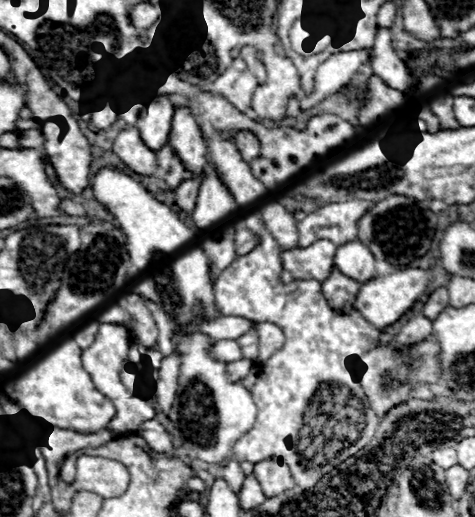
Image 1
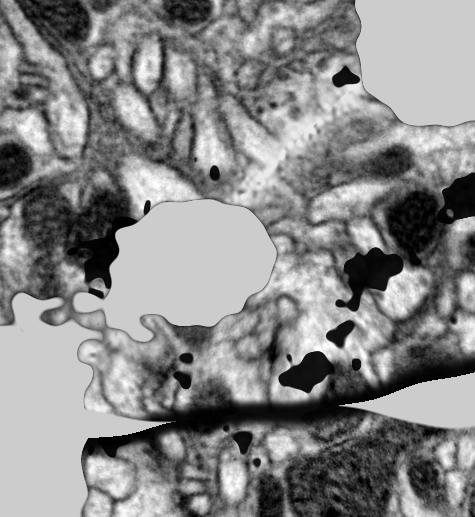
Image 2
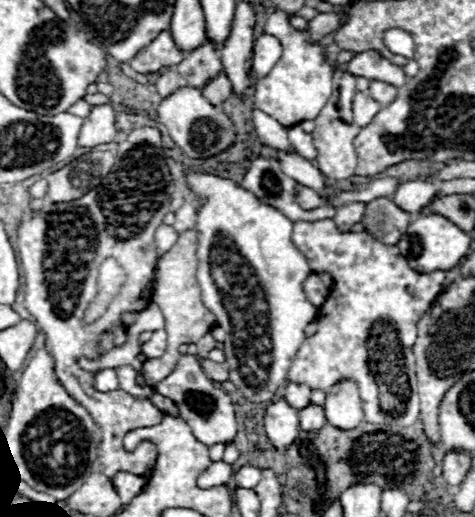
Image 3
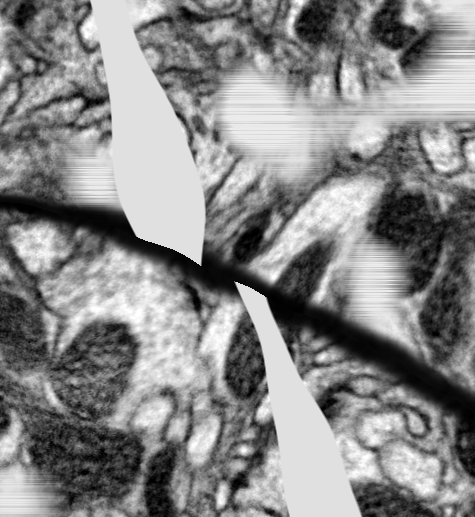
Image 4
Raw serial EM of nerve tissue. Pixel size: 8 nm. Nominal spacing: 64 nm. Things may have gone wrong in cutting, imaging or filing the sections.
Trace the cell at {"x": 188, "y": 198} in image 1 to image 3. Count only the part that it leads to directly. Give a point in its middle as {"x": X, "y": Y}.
{"x": 217, "y": 89}

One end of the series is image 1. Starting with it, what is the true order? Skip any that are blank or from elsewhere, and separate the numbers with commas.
1, 2, 4, 3

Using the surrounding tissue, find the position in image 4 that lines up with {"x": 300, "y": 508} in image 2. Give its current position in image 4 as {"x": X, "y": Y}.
{"x": 123, "y": 488}

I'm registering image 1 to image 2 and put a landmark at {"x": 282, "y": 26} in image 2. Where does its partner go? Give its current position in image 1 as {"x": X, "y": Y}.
{"x": 290, "y": 84}

